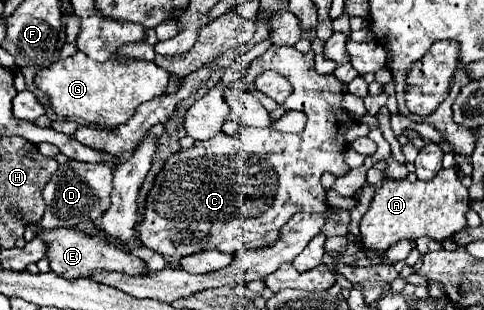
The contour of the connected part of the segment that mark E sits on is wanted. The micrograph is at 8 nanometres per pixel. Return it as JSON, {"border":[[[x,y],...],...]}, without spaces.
{"border":[[[55,227],[55,229],[37,229],[37,237],[41,237],[47,245],[47,253],[45,257],[49,259],[51,263],[51,271],[55,271],[57,275],[65,277],[65,279],[81,279],[81,277],[89,277],[93,271],[99,271],[99,269],[107,269],[107,271],[123,271],[127,275],[141,275],[141,273],[147,273],[145,269],[145,263],[131,255],[131,253],[125,253],[109,243],[101,243],[99,239],[89,239],[89,235],[81,235],[79,231],[75,229],[67,229],[67,227]]]}

